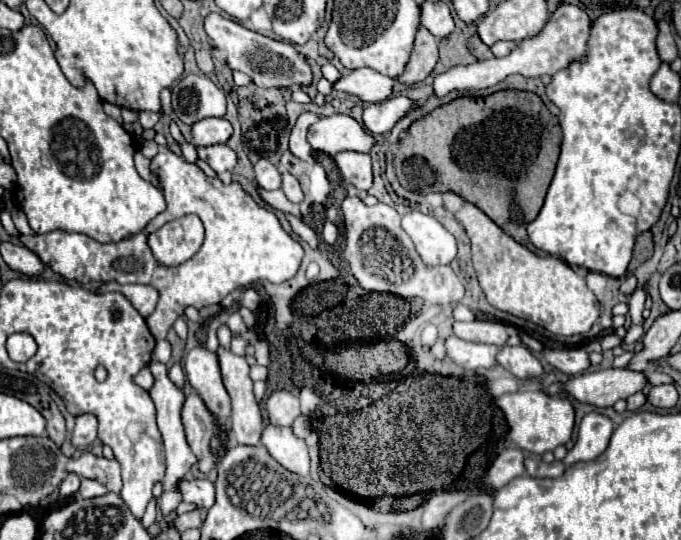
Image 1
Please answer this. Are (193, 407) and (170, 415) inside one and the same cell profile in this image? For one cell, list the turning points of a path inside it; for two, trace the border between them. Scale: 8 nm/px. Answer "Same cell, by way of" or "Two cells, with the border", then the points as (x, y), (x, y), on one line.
Two cells, with the border (186, 392), (185, 402), (181, 409), (181, 421), (191, 451), (194, 452), (196, 458), (198, 459), (196, 467)

